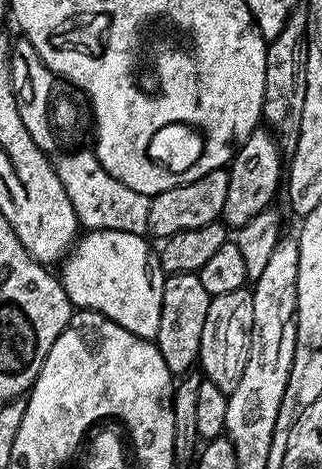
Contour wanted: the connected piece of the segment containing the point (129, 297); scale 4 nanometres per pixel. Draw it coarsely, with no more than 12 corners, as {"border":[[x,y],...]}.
{"border":[[86,230],[61,263],[75,307],[153,340],[166,275],[132,232]]}

